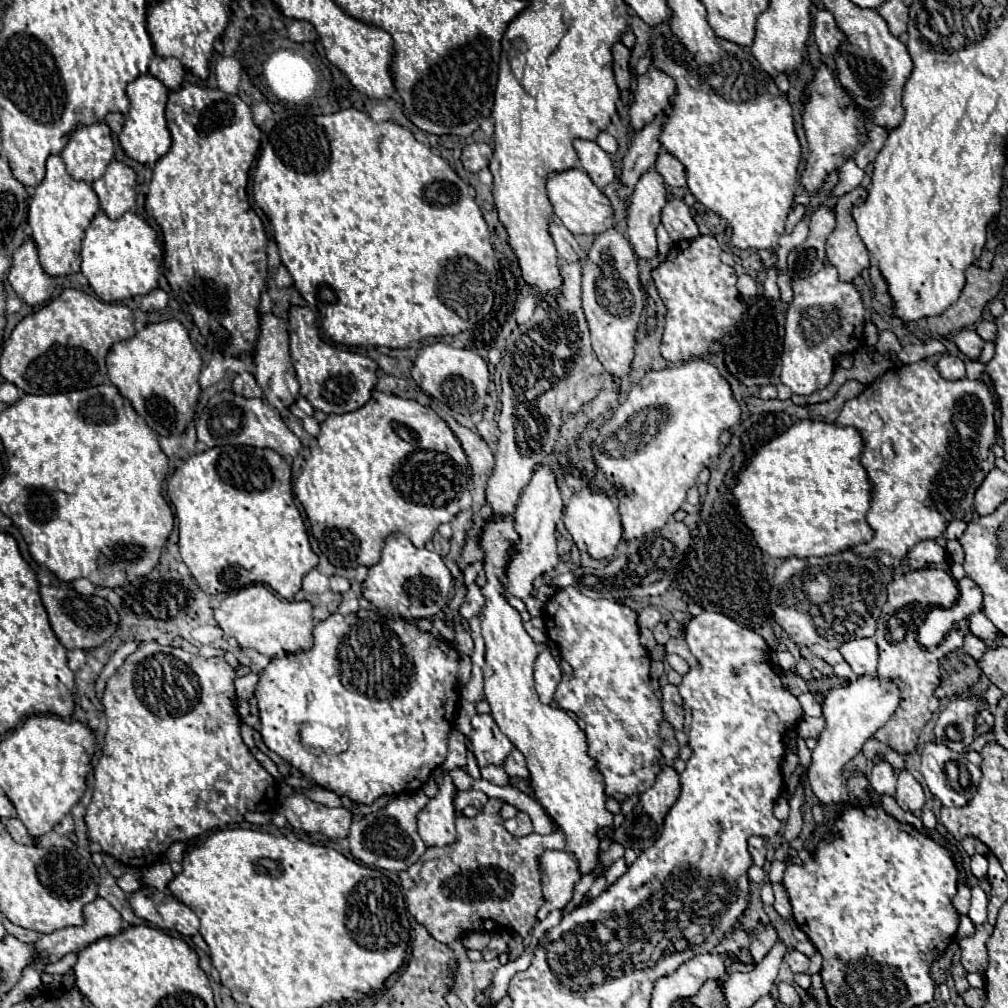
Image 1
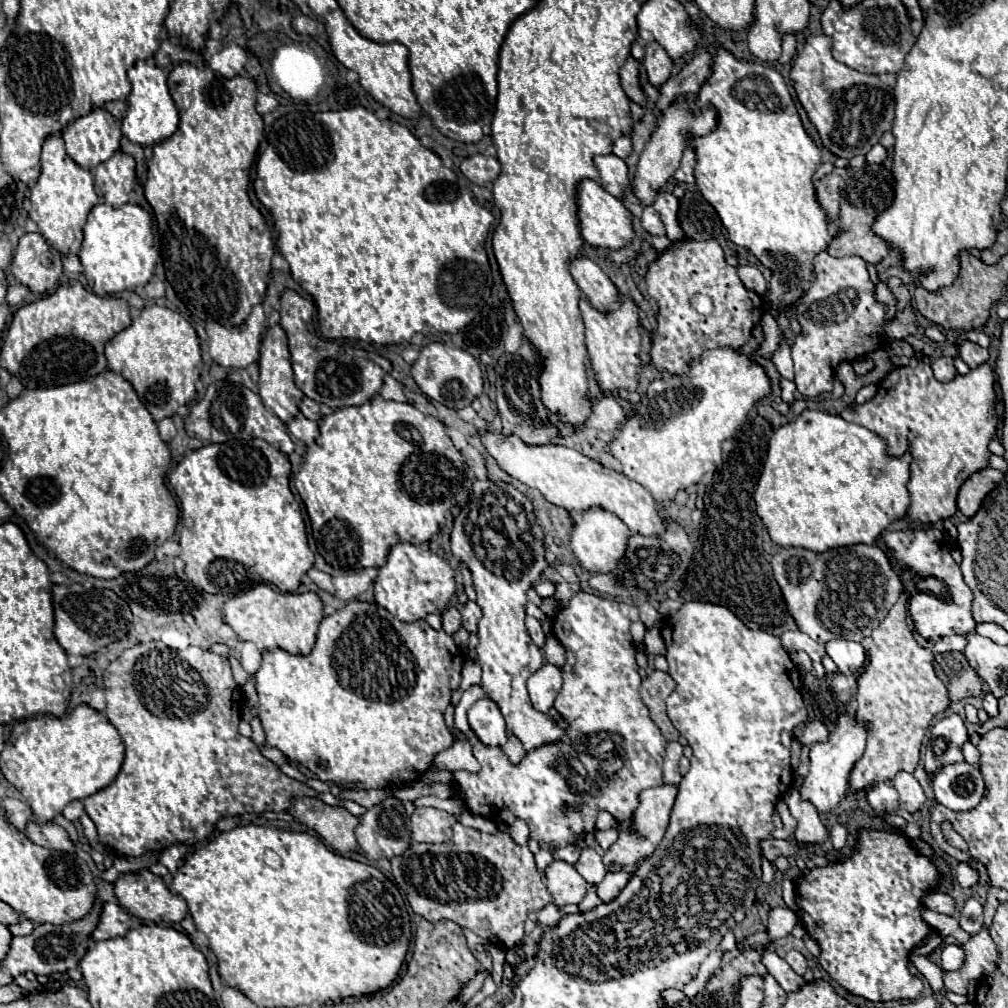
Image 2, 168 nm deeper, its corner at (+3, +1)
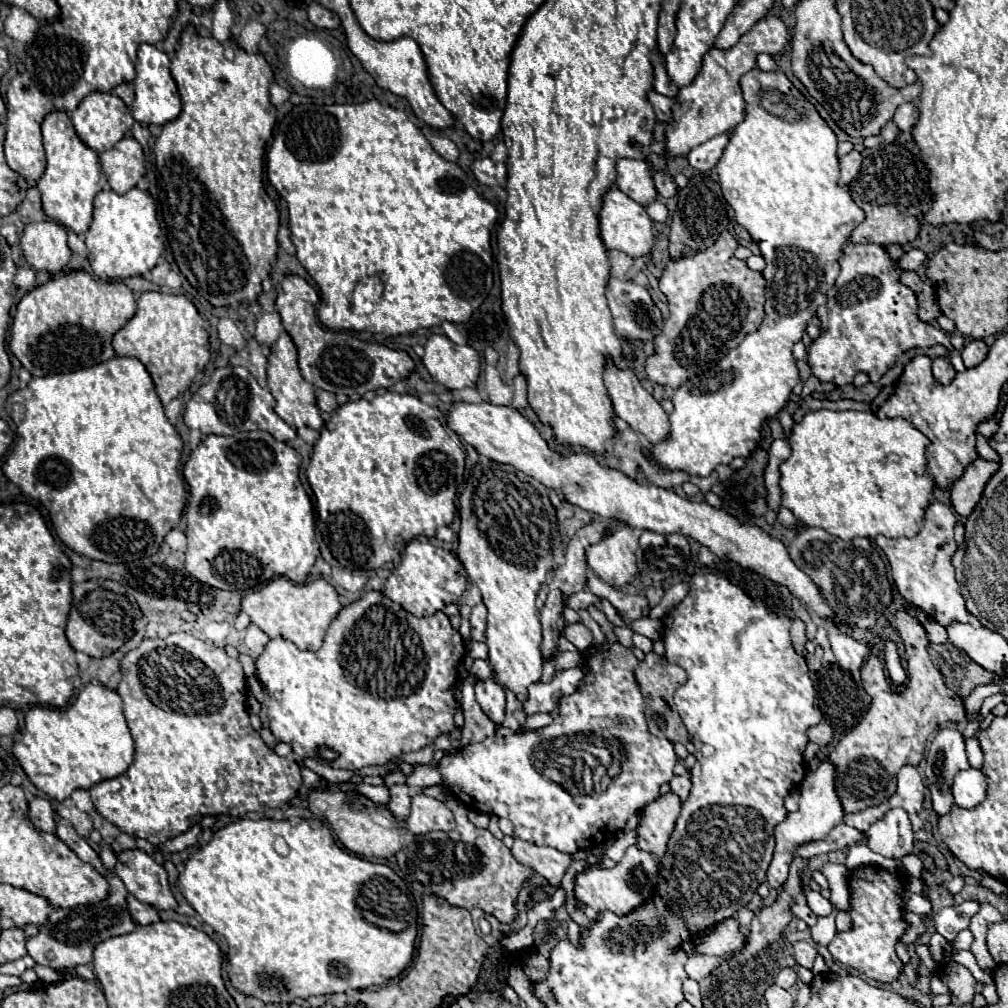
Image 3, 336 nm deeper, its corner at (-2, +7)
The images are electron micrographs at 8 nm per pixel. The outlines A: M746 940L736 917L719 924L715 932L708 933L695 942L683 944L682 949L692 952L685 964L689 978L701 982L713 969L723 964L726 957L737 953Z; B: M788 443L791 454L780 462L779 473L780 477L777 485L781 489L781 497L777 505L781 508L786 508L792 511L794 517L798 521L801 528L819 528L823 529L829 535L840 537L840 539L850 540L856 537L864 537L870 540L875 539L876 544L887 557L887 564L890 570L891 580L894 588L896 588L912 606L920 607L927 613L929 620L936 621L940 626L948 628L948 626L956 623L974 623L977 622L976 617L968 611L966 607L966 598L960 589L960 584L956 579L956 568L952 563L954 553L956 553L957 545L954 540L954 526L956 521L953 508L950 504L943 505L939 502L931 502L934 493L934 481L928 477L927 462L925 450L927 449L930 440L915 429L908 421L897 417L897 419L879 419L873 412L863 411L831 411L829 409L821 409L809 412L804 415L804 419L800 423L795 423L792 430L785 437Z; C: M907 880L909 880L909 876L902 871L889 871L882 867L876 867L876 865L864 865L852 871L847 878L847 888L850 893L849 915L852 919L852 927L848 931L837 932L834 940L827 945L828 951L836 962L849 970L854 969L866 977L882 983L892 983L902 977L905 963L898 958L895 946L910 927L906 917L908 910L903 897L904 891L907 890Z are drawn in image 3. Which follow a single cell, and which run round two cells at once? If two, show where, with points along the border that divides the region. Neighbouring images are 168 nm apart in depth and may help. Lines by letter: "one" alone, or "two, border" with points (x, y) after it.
A: two, border (692, 952), (707, 953), (725, 958)
B: two, border (931, 502), (924, 510), (920, 528), (912, 535), (893, 538), (878, 534), (875, 538)
C: one

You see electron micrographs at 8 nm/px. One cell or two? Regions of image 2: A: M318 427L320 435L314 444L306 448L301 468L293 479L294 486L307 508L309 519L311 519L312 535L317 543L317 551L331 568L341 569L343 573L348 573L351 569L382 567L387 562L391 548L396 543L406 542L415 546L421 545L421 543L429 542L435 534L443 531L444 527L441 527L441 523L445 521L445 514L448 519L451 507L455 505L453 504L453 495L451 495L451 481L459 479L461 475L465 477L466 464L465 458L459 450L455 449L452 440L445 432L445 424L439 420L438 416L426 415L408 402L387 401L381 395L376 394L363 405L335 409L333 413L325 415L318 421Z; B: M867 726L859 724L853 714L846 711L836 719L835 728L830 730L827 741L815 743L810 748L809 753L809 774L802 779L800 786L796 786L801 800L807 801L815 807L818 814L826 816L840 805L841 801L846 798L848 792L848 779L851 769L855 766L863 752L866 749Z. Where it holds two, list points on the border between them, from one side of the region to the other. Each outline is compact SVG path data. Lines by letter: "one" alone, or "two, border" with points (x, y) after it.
A: one
B: one

